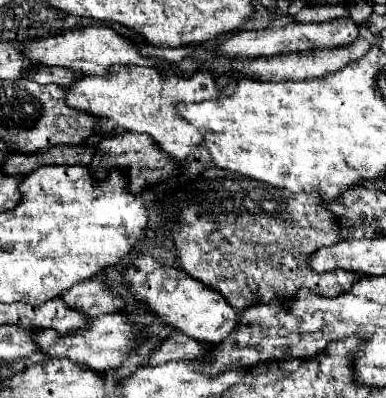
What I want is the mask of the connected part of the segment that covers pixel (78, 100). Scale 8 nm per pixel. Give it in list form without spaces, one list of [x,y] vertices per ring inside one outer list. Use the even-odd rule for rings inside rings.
[[[126,67],[126,71],[114,71],[114,75],[82,77],[70,87],[66,103],[98,117],[100,133],[112,133],[118,127],[126,131],[148,133],[154,141],[162,145],[164,153],[168,153],[172,159],[182,161],[198,145],[204,143],[204,137],[178,113],[176,107],[180,103],[200,103],[206,99],[216,99],[218,95],[220,89],[210,75],[194,75],[190,79],[180,79],[170,73],[160,73],[152,67]]]

